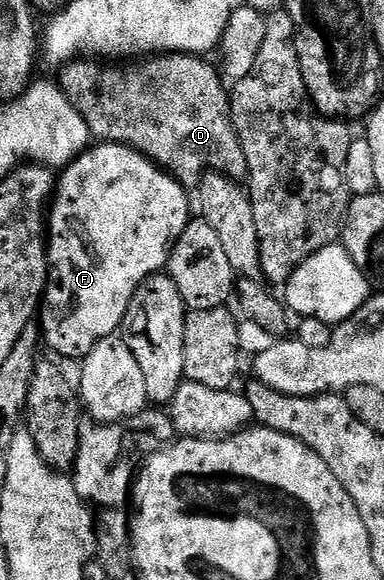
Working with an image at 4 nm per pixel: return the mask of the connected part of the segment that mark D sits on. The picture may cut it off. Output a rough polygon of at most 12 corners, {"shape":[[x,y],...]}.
{"shape":[[202,56],[66,62],[96,142],[185,187],[247,177],[228,86]]}

